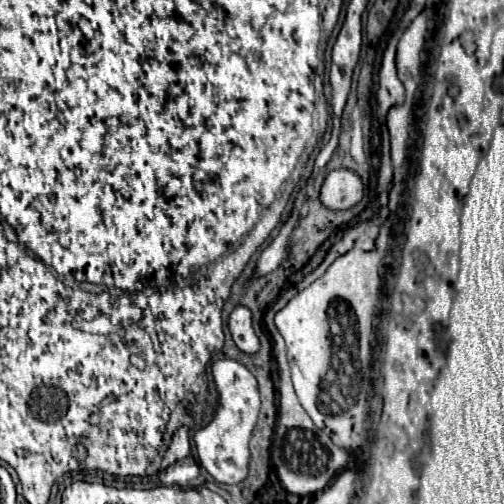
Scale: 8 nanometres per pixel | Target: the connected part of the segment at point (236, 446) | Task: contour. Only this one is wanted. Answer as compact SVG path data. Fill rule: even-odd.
M219 359L211 365L211 373L217 387L217 409L203 429L195 433L195 445L201 465L217 479L219 483L235 485L245 479L249 465L249 439L251 431L259 419L259 389L253 373L233 359Z

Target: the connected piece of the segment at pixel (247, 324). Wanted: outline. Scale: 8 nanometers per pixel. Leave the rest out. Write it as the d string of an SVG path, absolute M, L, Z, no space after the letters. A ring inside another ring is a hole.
M235 307L231 311L231 315L229 315L229 331L231 331L231 337L233 337L235 345L243 353L253 355L259 349L259 339L253 333L251 311L247 307Z

